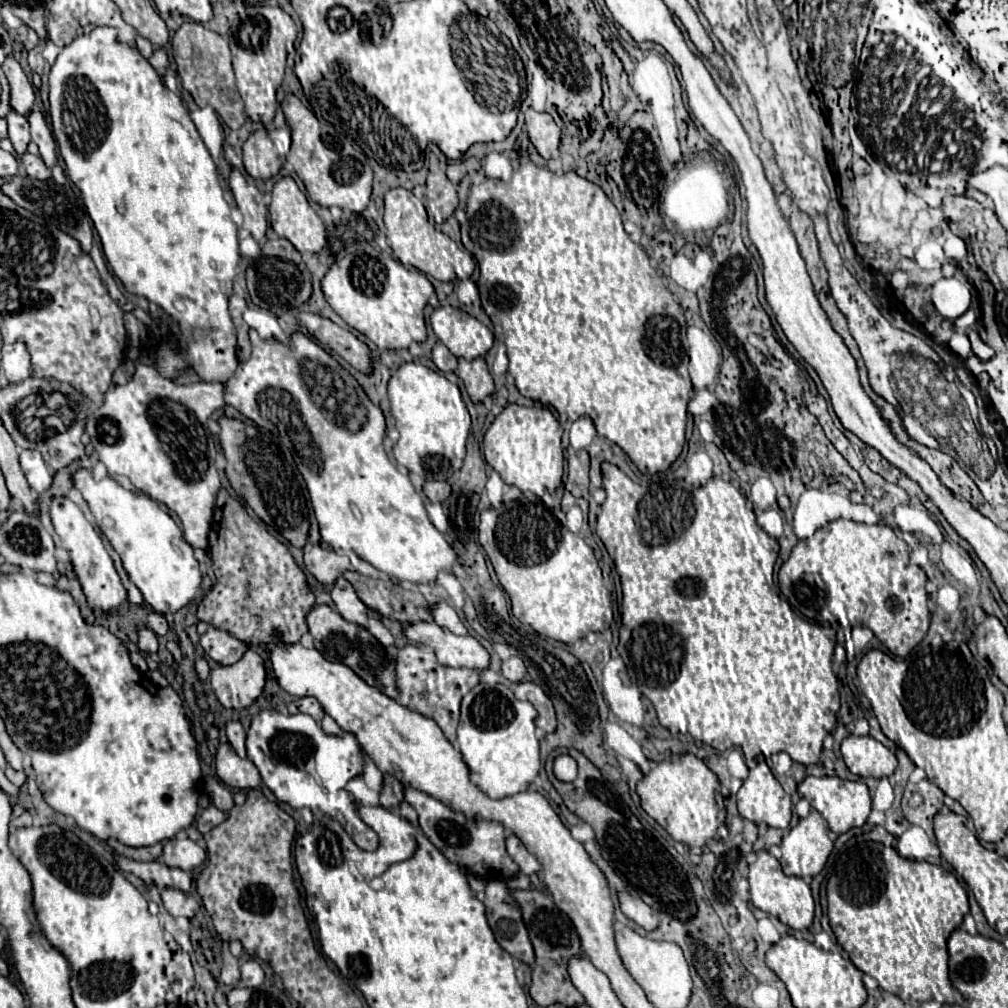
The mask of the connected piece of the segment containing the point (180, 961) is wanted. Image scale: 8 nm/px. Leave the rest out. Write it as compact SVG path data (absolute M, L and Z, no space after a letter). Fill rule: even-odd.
M178 949L174 955L172 955L172 961L168 965L168 973L166 977L170 979L172 983L172 989L176 991L176 995L186 995L186 991L194 985L194 975L192 975L192 963L190 963L190 957L186 951Z

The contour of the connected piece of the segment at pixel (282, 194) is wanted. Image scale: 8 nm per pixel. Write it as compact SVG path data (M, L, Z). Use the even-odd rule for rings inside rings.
M292 177L280 179L272 189L272 203L270 203L270 225L278 233L278 237L288 239L300 253L320 253L326 245L326 229L322 219L316 211L308 205L306 195L298 189Z

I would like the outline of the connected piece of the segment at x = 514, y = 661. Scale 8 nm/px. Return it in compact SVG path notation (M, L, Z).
M510 657L510 659L502 661L502 675L512 683L522 681L524 675L526 675L526 667L524 667L522 659L520 657Z

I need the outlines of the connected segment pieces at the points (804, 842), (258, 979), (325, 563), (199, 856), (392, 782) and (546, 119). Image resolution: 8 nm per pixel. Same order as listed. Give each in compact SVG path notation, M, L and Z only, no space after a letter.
M812 809L808 817L800 819L800 823L784 835L780 843L782 869L786 875L802 879L814 877L824 869L832 847L826 819Z
M246 959L242 963L240 971L242 971L242 985L244 987L254 989L254 987L260 987L264 983L264 971L254 959Z
M320 545L306 549L304 565L324 585L332 585L346 569L350 569L346 555L338 555L332 549L322 549Z
M172 837L164 841L162 861L170 867L180 867L184 871L192 871L206 859L206 851L196 845L196 841L188 837Z
M384 773L384 783L382 783L382 791L380 791L380 805L386 809L392 809L400 801L402 801L402 783L398 781L398 777Z
M528 109L526 111L526 131L530 135L532 145L544 159L550 159L552 151L559 148L560 127L554 123L552 115L536 113Z

